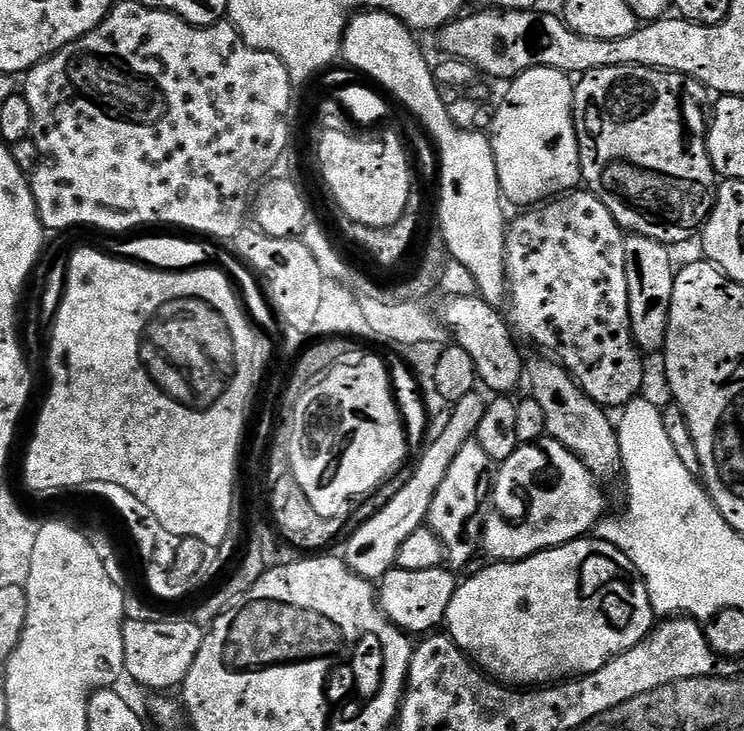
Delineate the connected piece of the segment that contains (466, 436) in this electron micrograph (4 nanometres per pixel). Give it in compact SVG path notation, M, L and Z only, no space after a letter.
M479 391L466 394L457 404L451 405L450 422L438 439L431 441L428 449L420 456L412 477L393 494L388 505L381 512L376 512L352 537L342 551L342 559L352 571L363 580L379 582L386 573L396 567L398 550L414 534L414 530L425 527L430 510L430 502L434 502L434 494L438 494L438 486L442 486L442 478L446 478L446 470L450 470L450 462L458 458L458 450L469 443L480 429L482 418L488 409L488 400L482 398Z

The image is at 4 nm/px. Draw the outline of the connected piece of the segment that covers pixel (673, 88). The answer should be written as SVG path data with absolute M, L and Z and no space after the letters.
M603 68L602 70L583 73L579 77L572 97L572 116L576 120L576 137L578 138L578 146L580 147L580 174L587 191L594 193L604 203L606 210L610 210L610 214L620 223L620 227L625 233L652 238L654 242L658 242L659 244L675 245L691 236L697 235L703 229L704 221L708 219L708 215L712 212L712 207L716 204L716 190L718 187L716 168L712 165L712 159L708 153L708 124L706 123L706 112L704 116L704 96L706 97L706 89L703 84L698 83L694 76L683 76L677 72L660 72L656 68Z

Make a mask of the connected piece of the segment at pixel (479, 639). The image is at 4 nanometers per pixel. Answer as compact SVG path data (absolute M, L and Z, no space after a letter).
M581 538L571 540L568 544L559 544L556 548L548 548L545 552L535 552L524 560L509 560L507 562L489 563L489 568L476 572L468 581L457 587L454 598L450 598L448 615L446 617L446 632L452 637L458 647L464 651L489 677L503 682L508 686L548 686L553 682L563 681L565 678L579 678L588 676L592 672L602 670L616 656L640 643L645 636L651 633L654 627L654 613L652 603L644 580L636 573L636 568L610 542L595 538Z

